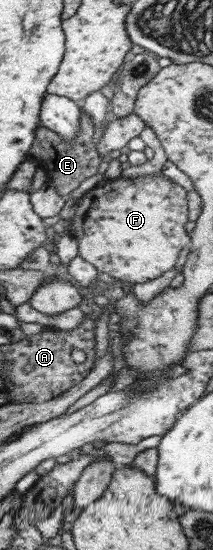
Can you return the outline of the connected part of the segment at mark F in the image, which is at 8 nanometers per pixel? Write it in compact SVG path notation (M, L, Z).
M162 173L129 178L118 176L103 181L76 200L73 210L68 214L70 223L66 233L78 242L76 255L92 264L96 271L113 277L119 288L128 288L135 283L160 277L173 267L180 249L189 245L190 237L184 229L184 223L188 221L185 196L186 190Z

